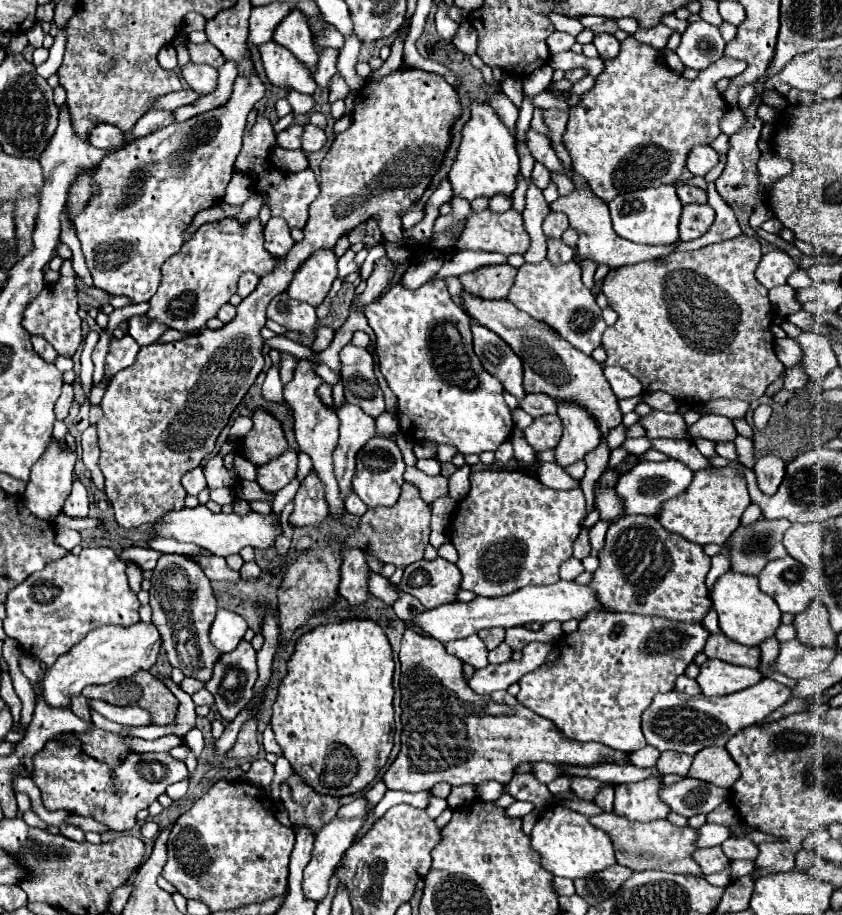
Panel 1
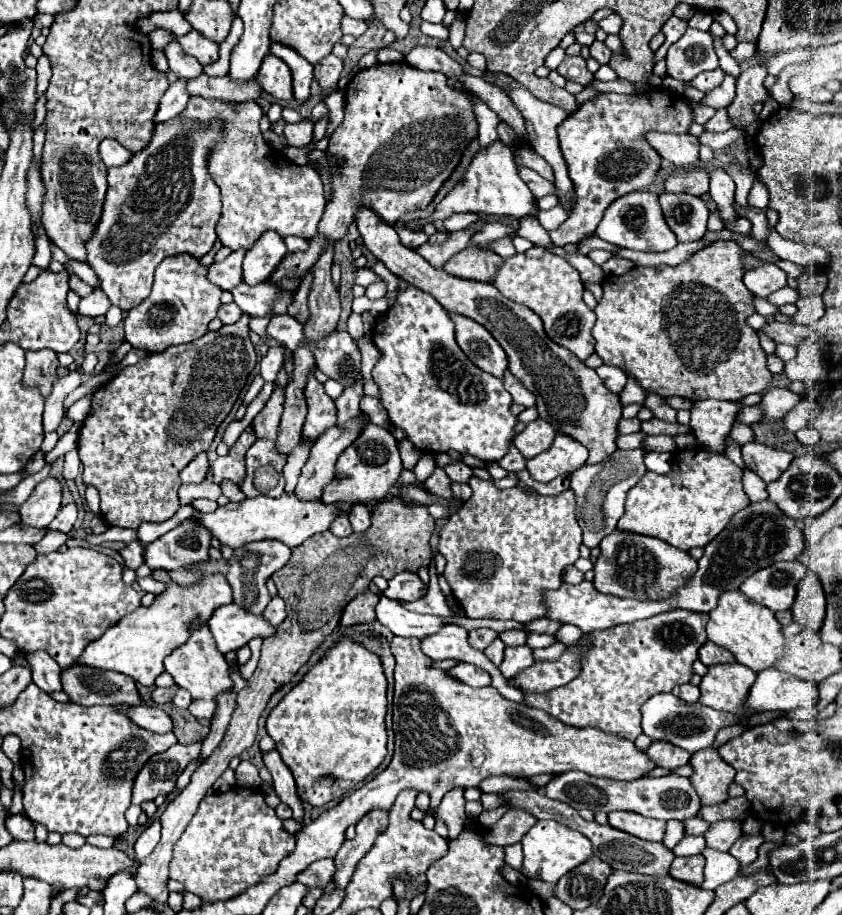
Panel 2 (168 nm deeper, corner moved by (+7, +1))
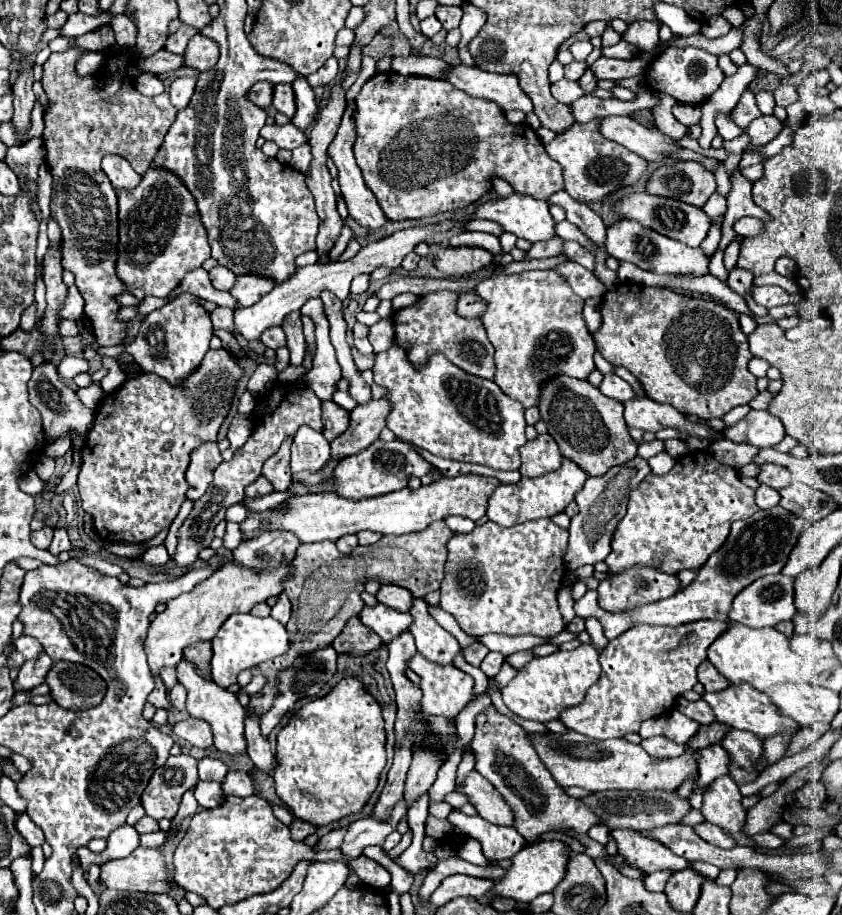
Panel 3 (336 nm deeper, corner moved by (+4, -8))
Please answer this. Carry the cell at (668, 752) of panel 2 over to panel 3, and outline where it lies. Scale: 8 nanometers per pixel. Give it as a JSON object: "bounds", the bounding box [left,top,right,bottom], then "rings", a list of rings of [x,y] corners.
{"bounds":[642,736,686,758],"rings":[[[656,736],[656,738],[648,738],[642,742],[642,748],[652,754],[652,758],[676,758],[682,756],[686,752],[684,746],[668,740],[666,736]]]}

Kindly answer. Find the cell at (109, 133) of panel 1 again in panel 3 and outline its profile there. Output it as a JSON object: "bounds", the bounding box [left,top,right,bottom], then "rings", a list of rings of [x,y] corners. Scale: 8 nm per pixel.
{"bounds":[102,154,140,190],"rings":[[[108,154],[102,160],[102,170],[106,172],[106,176],[110,178],[112,186],[116,190],[120,188],[134,188],[140,182],[140,174],[134,172],[134,168],[128,164],[128,160],[124,160],[118,154]]]}

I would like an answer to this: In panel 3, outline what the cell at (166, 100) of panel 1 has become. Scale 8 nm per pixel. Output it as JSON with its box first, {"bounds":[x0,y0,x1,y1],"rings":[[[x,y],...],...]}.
{"bounds":[246,82,272,108],"rings":[[[256,82],[250,90],[248,90],[248,94],[246,94],[246,100],[250,100],[250,102],[254,102],[256,106],[260,106],[260,108],[268,108],[270,104],[272,104],[272,84],[270,82]]]}

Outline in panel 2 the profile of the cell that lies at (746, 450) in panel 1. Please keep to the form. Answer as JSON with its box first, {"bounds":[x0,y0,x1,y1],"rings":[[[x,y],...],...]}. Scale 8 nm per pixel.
{"bounds":[743,469,769,503],"rings":[[[749,469],[743,471],[743,487],[745,487],[745,493],[749,495],[751,503],[757,503],[757,501],[763,501],[769,497],[767,495],[767,483]]]}

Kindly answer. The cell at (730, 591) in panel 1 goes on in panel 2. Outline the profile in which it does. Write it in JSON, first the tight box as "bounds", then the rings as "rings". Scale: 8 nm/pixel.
{"bounds":[707,591,785,673],"rings":[[[727,591],[721,595],[717,609],[709,613],[707,637],[711,643],[733,653],[735,661],[759,673],[767,667],[773,667],[785,651],[785,637],[781,633],[781,623],[775,619],[773,611],[767,607],[749,603],[739,591]]]}

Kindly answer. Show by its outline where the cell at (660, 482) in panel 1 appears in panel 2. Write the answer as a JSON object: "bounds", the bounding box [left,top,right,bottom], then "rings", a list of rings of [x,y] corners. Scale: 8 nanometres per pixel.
{"bounds":[645,451,671,473],"rings":[[[647,451],[645,453],[645,465],[647,465],[647,471],[653,471],[653,473],[669,473],[671,453]]]}

